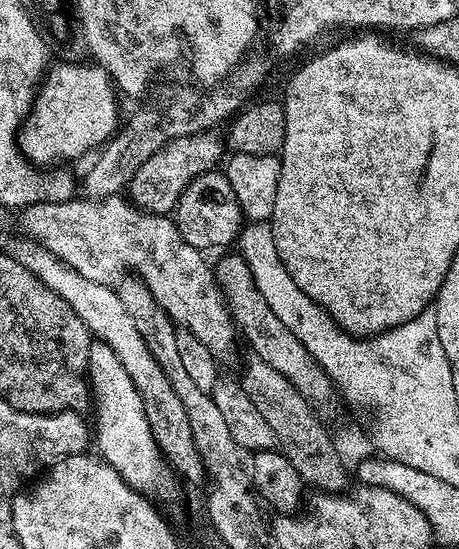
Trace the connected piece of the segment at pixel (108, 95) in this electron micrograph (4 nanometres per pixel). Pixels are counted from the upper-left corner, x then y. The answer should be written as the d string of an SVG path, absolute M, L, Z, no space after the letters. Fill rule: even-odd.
M56 62L47 69L39 85L32 110L24 117L18 133L21 152L29 162L37 166L52 166L55 160L76 160L88 151L99 149L108 143L118 131L120 112L116 109L117 89L105 68L95 62Z

